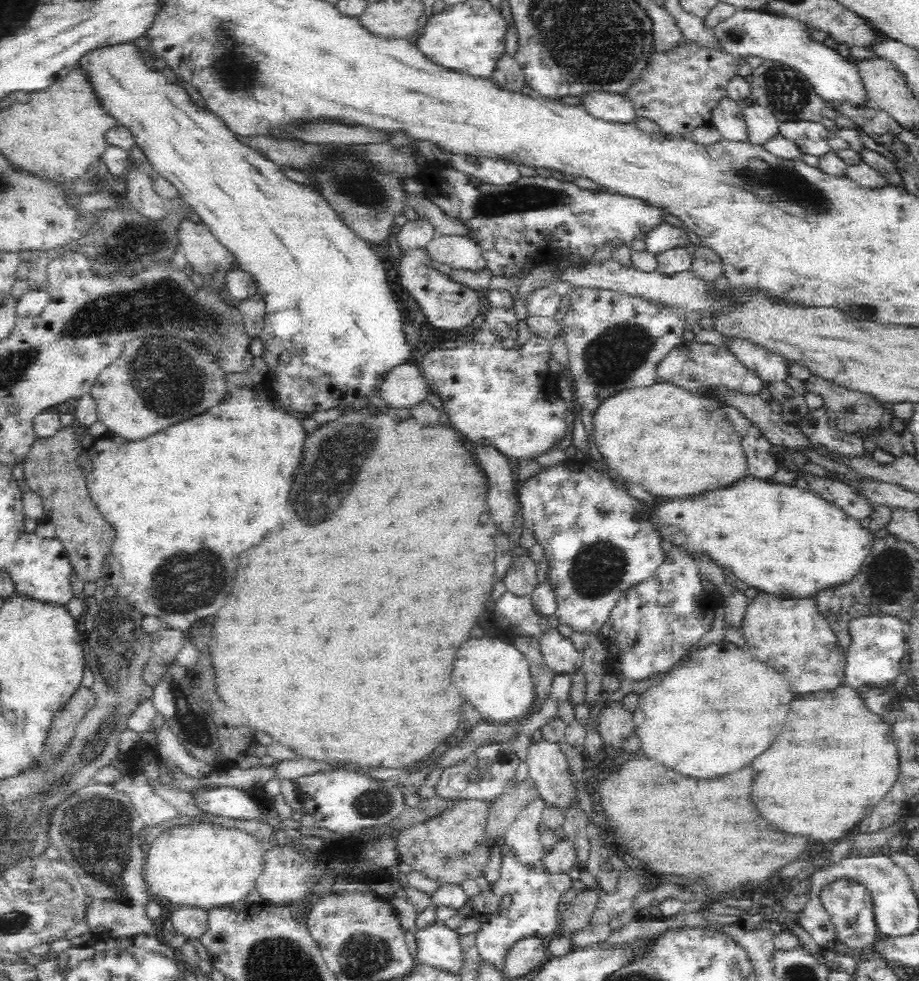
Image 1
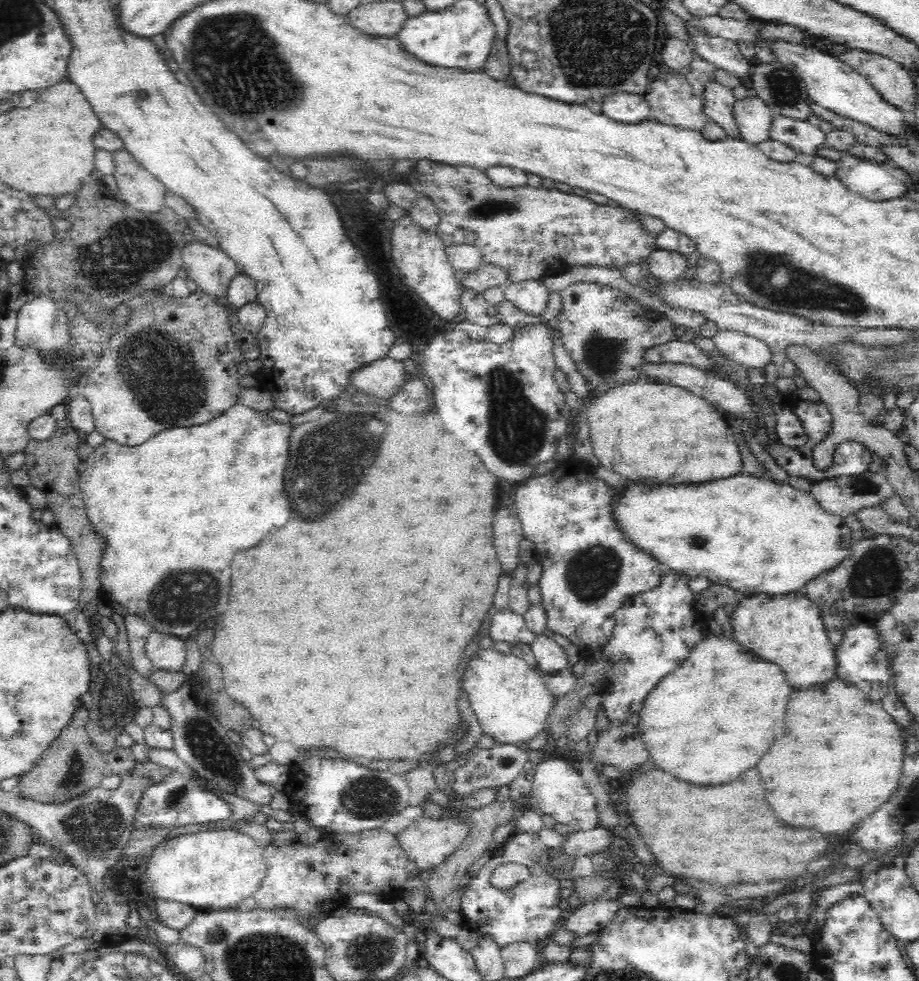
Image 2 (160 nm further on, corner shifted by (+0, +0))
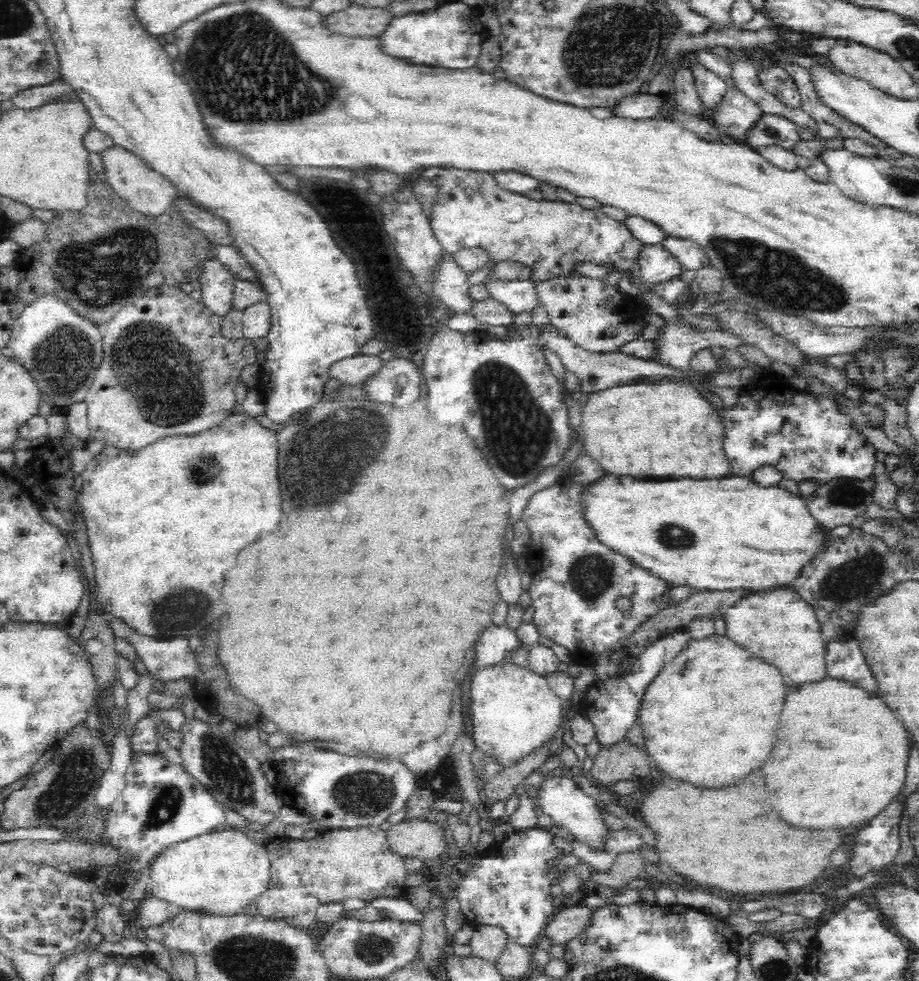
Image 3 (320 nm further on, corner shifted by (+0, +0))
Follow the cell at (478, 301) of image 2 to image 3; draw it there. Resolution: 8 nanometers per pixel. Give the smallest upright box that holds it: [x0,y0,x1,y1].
[435,253,475,312]

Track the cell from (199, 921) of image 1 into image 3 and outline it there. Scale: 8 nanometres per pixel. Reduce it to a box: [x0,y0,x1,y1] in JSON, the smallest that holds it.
[133,894,183,930]

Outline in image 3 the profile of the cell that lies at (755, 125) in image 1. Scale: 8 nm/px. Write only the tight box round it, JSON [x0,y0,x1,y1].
[713,86,764,141]

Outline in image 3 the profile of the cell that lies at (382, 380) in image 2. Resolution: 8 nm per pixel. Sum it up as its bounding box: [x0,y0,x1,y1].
[330,355,384,386]

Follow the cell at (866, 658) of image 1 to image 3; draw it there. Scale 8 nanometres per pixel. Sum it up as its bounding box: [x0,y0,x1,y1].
[826,636,878,695]

